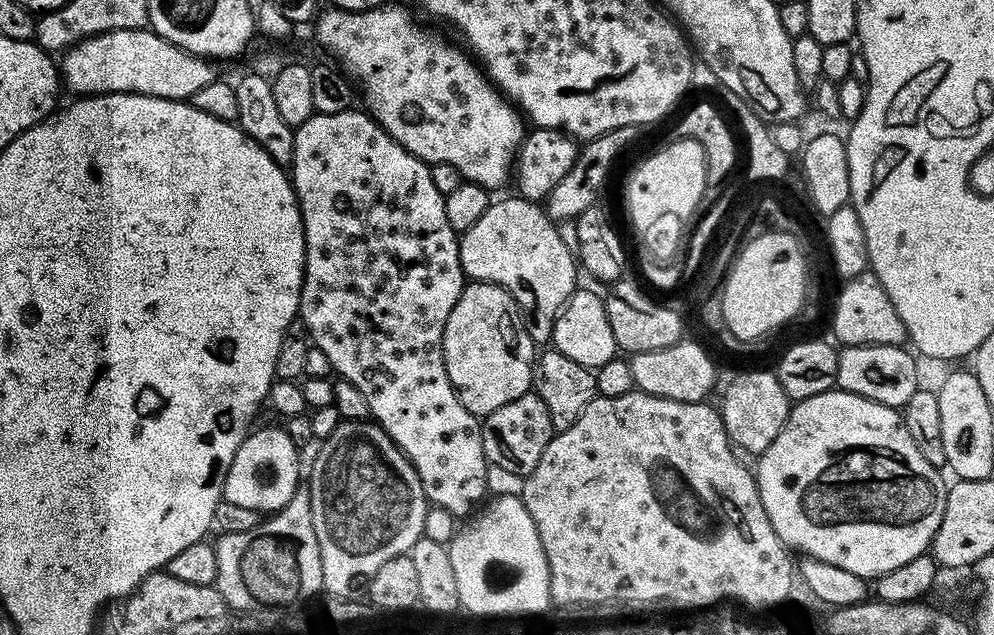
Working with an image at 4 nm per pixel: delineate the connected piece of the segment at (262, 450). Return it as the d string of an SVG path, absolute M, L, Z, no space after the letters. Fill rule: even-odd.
M287 427L258 428L249 431L242 446L238 446L238 454L234 454L234 462L230 462L230 470L224 479L223 499L235 502L237 506L246 506L261 514L275 514L296 498L297 491L301 487L300 456L302 452L290 438Z

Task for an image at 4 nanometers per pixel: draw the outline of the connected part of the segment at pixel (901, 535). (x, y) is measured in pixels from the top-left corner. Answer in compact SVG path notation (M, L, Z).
M833 390L830 392L823 392L822 394L818 394L814 398L806 398L805 400L795 401L795 403L791 405L790 411L788 413L788 421L786 421L786 423L784 423L782 426L782 430L778 434L778 438L774 438L774 442L770 442L770 446L766 446L766 450L759 453L757 460L760 461L758 461L757 464L754 464L756 485L760 491L762 506L766 510L766 518L770 518L770 526L774 526L774 534L778 534L780 541L782 541L782 543L789 549L795 550L795 548L797 548L797 550L800 551L800 554L803 554L804 556L813 556L822 562L830 562L830 566L838 566L842 570L850 570L850 574L858 574L859 576L863 576L865 578L875 578L877 576L881 576L882 574L886 574L890 570L898 570L898 566L903 566L905 562L910 562L914 558L925 555L925 553L929 551L934 534L942 522L942 514L946 510L946 498L948 497L949 485L947 483L944 484L943 478L940 477L940 475L942 475L941 469L930 466L930 462L926 462L926 458L922 458L922 454L918 450L918 446L914 446L914 438L910 438L910 434L906 430L901 413L897 411L897 409L887 408L878 402L867 400L866 398L862 398L853 392Z

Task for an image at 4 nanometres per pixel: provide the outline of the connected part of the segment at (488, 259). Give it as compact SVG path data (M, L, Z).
M497 199L470 230L462 233L460 265L469 281L481 280L505 288L520 308L532 343L544 346L551 341L556 315L578 287L578 260L558 238L557 221L539 203L515 199Z

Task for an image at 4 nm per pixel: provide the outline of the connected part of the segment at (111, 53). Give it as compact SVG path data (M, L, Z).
M148 28L114 30L97 36L85 36L82 42L67 49L62 59L59 61L58 71L62 77L63 87L67 91L69 88L70 91L76 92L72 94L79 94L81 97L102 96L109 92L133 92L135 96L157 96L163 100L188 102L194 94L198 94L198 90L202 90L202 86L210 86L210 82L218 79L215 63L174 46L166 38L162 38Z

